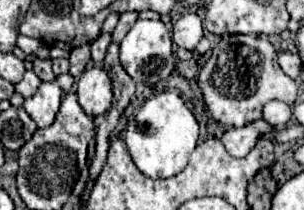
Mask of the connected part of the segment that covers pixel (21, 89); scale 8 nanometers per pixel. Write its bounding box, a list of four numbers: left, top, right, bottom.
[16,69,40,97]

